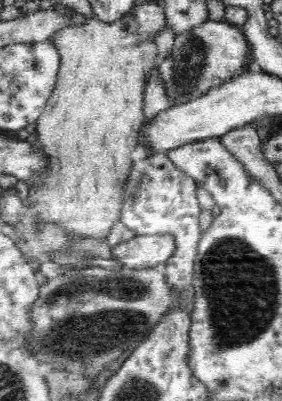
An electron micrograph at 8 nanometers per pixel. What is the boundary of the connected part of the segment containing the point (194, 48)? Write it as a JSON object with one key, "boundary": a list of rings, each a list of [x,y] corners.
{"boundary":[[[225,20],[211,21],[201,27],[194,28],[191,35],[175,37],[173,52],[169,59],[159,60],[159,71],[164,79],[170,99],[175,98],[177,87],[195,99],[213,88],[237,77],[244,70],[245,54],[248,40],[242,27],[230,24]]]}

